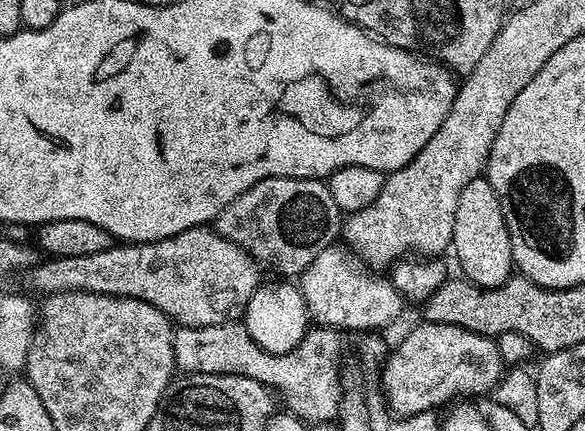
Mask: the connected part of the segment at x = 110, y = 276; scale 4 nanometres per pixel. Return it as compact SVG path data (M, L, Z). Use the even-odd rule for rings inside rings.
M205 225L191 227L174 237L153 243L120 243L102 249L102 253L82 257L48 257L21 271L18 282L21 292L36 297L57 295L61 291L87 291L93 295L123 295L130 299L145 299L163 315L167 315L173 324L180 327L205 327L239 320L247 309L251 295L262 283L260 274L261 268L251 255L234 245L234 241L222 237L211 226Z

